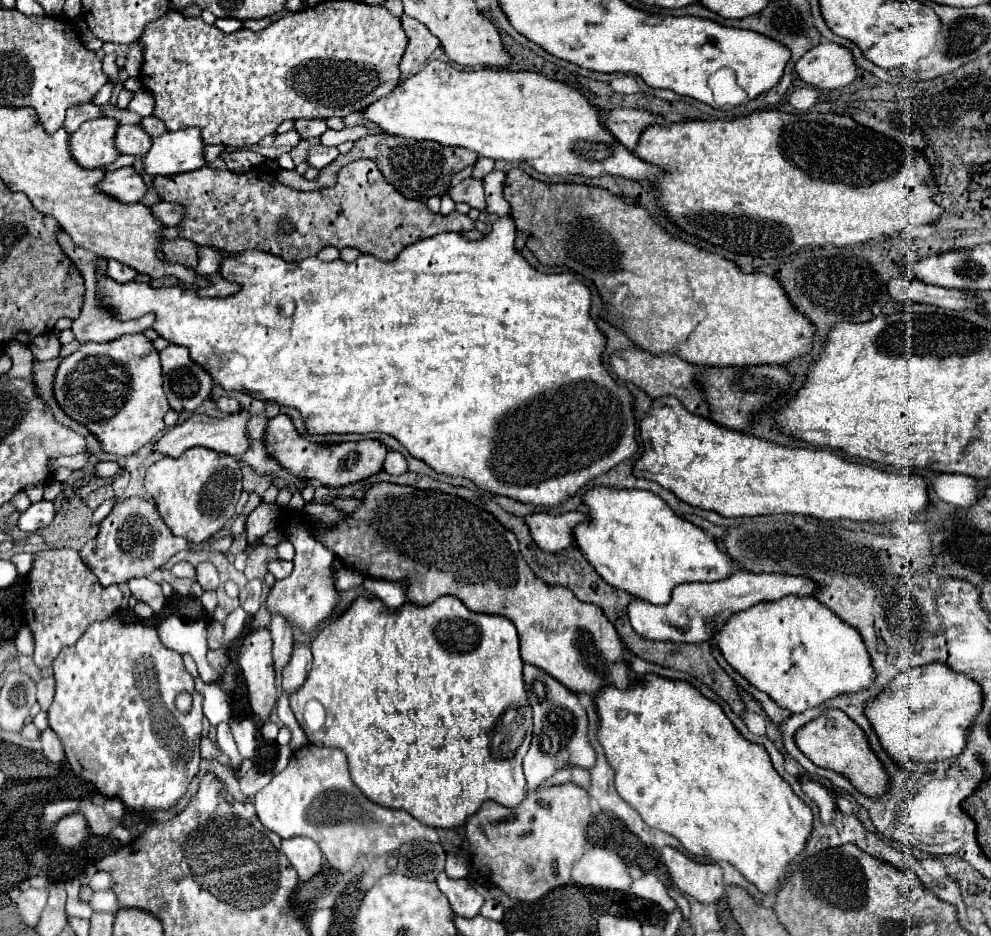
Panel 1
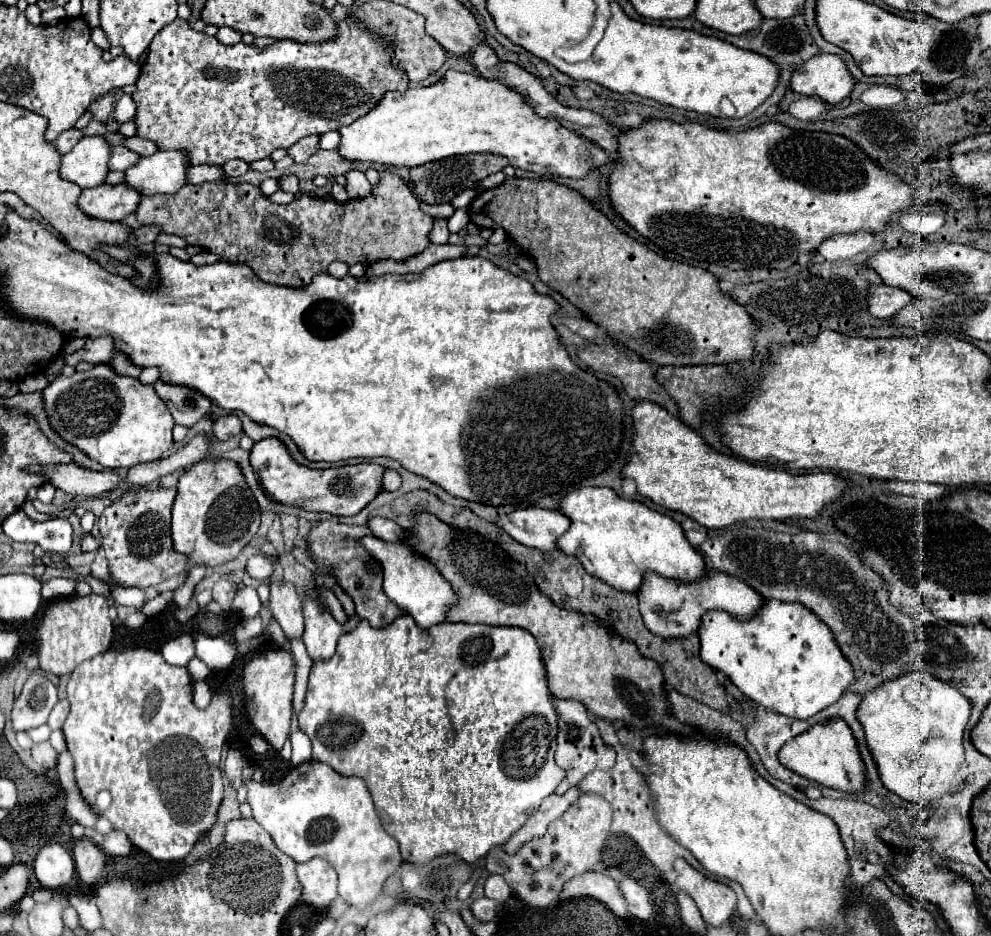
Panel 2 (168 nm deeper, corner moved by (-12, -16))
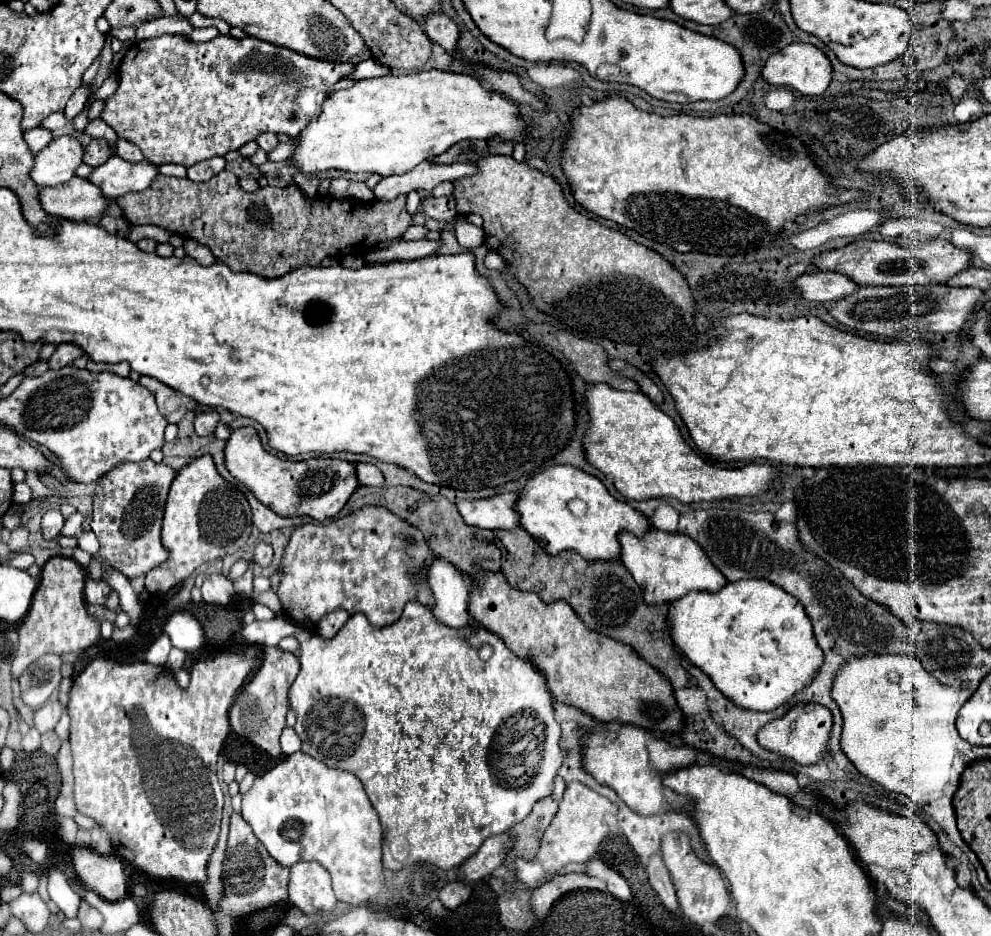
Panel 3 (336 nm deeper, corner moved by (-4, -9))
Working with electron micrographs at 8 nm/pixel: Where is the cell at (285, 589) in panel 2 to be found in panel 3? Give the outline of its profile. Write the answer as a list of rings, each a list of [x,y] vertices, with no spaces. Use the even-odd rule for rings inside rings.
[[[259,543],[259,545],[255,547],[255,557],[253,557],[253,561],[255,561],[257,565],[261,565],[261,567],[269,567],[271,561],[273,561],[273,549],[271,549],[271,545],[269,545],[269,543]]]

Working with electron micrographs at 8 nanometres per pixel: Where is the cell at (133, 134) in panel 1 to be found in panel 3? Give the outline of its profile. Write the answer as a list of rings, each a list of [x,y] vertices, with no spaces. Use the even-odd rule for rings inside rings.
[[[93,139],[87,145],[87,155],[83,157],[83,163],[91,165],[91,167],[99,167],[105,161],[109,161],[111,155],[113,155],[113,149],[111,149],[111,145],[105,139]]]

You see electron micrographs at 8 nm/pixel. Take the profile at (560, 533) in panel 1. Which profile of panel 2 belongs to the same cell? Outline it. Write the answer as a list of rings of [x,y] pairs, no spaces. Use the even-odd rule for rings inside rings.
[[[537,506],[517,508],[511,514],[495,520],[513,540],[523,546],[549,552],[555,548],[555,540],[569,528],[569,518],[559,510],[545,510]]]

